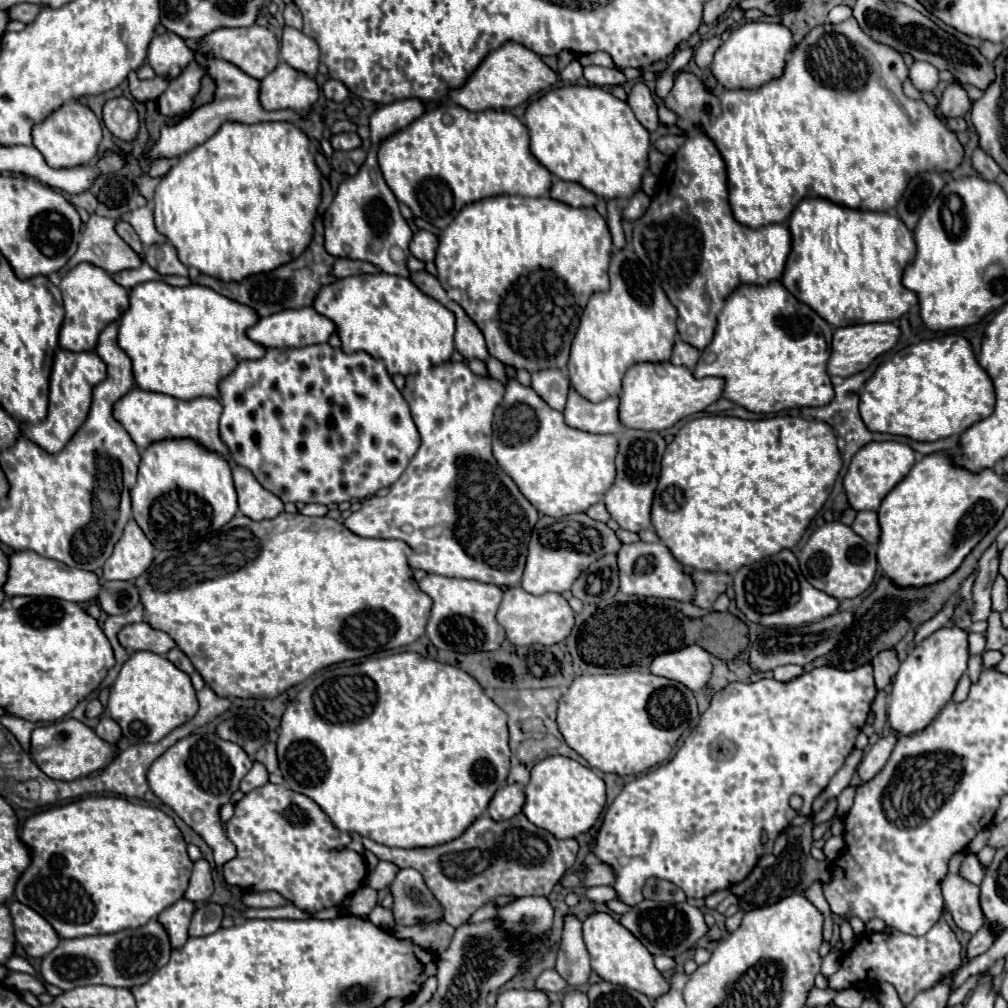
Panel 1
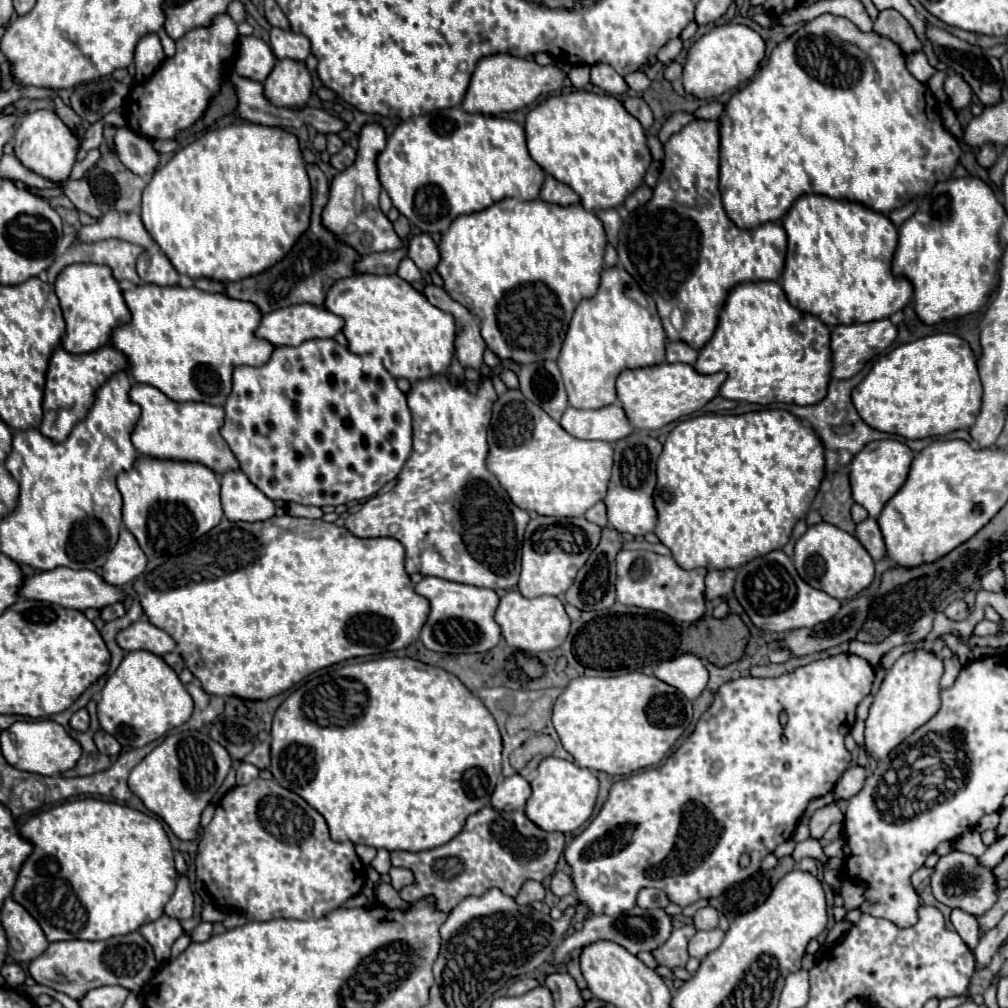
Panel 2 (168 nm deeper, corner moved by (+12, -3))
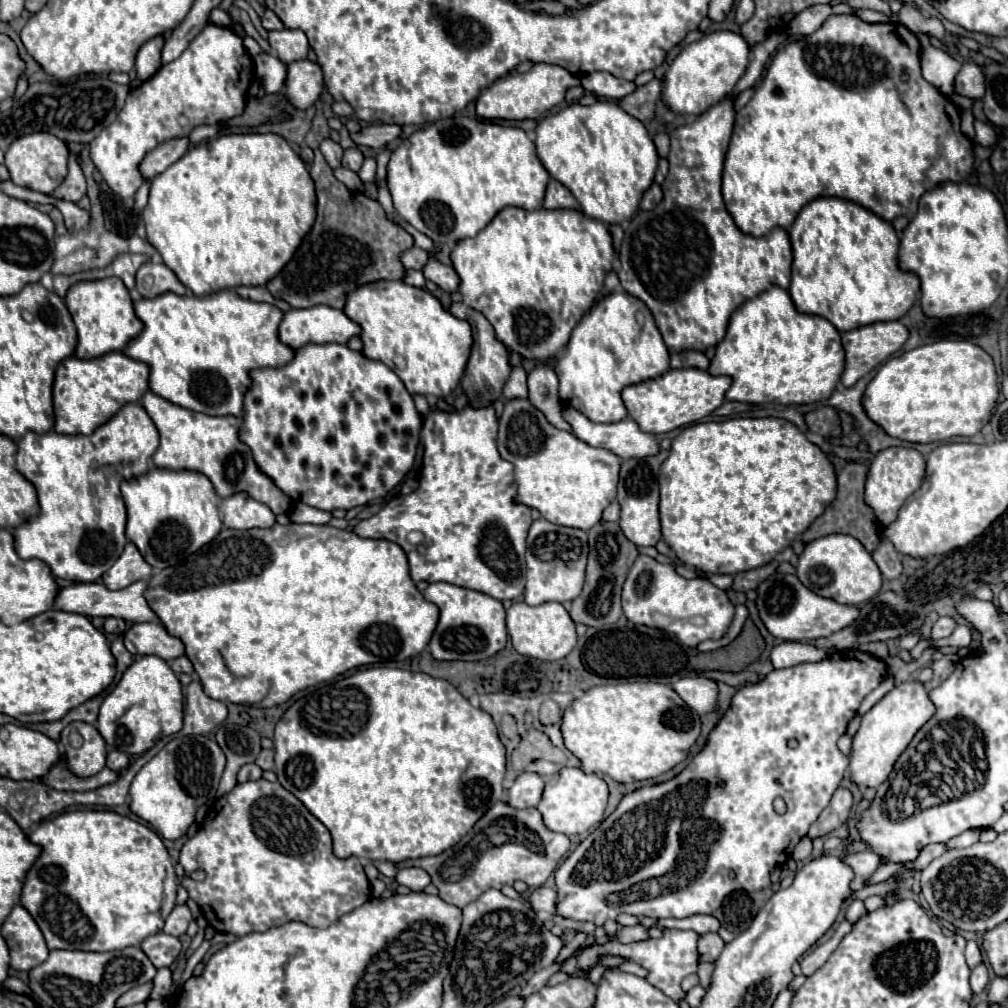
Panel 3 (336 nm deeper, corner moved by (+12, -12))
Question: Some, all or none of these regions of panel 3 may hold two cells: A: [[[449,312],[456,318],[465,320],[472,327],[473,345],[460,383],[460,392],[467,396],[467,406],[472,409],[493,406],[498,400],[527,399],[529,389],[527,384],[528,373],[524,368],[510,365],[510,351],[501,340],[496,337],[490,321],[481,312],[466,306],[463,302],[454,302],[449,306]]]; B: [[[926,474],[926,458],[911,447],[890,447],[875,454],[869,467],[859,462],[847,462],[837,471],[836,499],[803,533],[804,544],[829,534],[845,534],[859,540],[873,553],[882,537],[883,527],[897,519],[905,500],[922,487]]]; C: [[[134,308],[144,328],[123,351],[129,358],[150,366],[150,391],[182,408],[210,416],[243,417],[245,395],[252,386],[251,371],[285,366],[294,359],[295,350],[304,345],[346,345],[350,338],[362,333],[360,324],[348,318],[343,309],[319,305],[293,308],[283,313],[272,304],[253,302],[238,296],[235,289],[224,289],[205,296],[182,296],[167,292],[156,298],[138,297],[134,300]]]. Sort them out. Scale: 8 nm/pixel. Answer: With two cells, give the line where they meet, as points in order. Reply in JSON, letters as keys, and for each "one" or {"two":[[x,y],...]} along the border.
{"A":{"two":[[513,368],[502,389],[502,397],[504,399]]},"B":{"two":[[869,467],[864,484],[864,501],[883,526]]},"C":{"two":[[284,313],[278,327],[278,338],[289,345],[294,351]]}}

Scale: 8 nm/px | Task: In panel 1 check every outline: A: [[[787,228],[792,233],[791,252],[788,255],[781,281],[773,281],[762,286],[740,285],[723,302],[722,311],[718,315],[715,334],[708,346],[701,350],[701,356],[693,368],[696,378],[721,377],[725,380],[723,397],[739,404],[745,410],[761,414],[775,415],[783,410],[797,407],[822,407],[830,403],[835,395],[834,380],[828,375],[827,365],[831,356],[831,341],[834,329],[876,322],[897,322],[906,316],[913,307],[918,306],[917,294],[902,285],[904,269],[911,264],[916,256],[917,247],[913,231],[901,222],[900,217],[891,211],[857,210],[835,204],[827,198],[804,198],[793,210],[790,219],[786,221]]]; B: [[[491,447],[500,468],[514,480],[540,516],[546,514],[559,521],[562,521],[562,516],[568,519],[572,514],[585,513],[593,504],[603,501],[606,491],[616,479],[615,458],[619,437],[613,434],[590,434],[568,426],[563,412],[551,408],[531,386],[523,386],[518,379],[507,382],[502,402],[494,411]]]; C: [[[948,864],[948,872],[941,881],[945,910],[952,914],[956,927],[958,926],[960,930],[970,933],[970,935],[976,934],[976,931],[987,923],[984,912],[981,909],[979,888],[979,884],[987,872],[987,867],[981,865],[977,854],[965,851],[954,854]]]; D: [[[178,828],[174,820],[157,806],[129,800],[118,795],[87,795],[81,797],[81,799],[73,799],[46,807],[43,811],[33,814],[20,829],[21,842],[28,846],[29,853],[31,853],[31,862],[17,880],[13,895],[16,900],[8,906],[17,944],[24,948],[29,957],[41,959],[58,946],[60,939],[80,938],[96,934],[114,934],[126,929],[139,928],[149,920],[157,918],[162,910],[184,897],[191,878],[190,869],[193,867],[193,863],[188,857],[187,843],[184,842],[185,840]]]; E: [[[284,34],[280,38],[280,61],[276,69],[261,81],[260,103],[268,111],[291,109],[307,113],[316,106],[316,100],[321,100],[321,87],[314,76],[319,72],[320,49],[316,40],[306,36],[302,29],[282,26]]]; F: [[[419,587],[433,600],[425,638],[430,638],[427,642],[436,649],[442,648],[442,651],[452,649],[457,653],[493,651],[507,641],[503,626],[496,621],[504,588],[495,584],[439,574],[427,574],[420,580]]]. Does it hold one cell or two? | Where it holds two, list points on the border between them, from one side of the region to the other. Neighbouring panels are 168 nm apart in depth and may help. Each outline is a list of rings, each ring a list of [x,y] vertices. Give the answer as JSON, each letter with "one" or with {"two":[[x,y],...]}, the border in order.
{"A":{"two":[[781,281],[795,297],[809,305],[833,329]]},"B":"one","C":{"two":[[966,852],[960,863],[958,873],[970,882],[978,885]]},"D":{"two":[[16,900],[37,911],[60,938]]},"E":{"two":[[280,60],[284,60],[295,69],[299,69],[313,77]]},"F":"one"}

